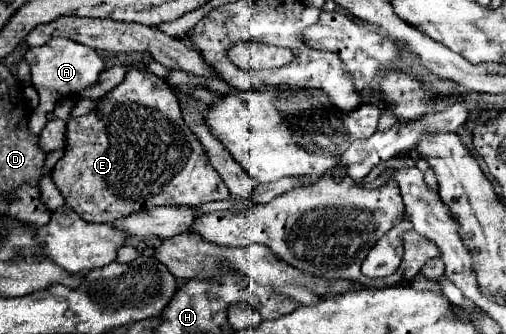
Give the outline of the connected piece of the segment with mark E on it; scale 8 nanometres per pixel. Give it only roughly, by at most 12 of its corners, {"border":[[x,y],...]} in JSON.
{"border":[[133,66],[67,122],[85,222],[231,196],[169,84]]}

